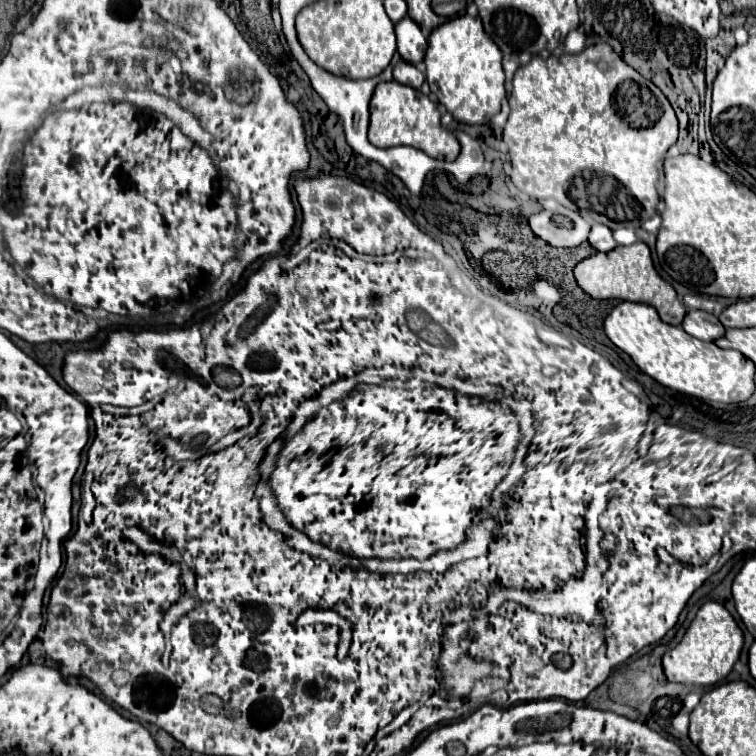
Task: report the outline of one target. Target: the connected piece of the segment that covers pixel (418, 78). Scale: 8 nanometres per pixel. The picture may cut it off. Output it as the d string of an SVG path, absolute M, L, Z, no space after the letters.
M398 61L396 67L394 67L394 79L402 85L408 85L408 87L414 87L414 89L420 89L422 83L424 83L424 73L408 63L408 61Z

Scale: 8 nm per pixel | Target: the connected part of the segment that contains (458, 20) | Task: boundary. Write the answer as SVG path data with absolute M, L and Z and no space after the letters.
M473 2L467 6L466 13L468 15L458 15L446 21L430 35L424 57L426 83L438 97L438 103L442 103L456 121L484 125L500 111L502 99L506 95L502 53L498 45L494 45L494 41L490 41L490 37L484 33L482 21L476 17L478 9Z

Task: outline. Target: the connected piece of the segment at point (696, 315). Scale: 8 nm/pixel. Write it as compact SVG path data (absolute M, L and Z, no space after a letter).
M688 311L682 327L686 333L690 333L692 337L702 339L702 341L714 341L718 337L724 337L724 333L726 333L726 329L718 321L718 317L712 313L706 313L706 311Z

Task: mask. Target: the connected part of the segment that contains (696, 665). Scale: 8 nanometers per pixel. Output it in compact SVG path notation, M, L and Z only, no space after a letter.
M708 601L700 607L682 643L678 643L678 647L674 647L672 651L664 655L662 665L664 665L668 681L714 687L728 677L728 673L732 671L734 663L738 661L742 653L742 647L744 647L744 633L734 621L734 617L726 611L724 605L716 601Z

